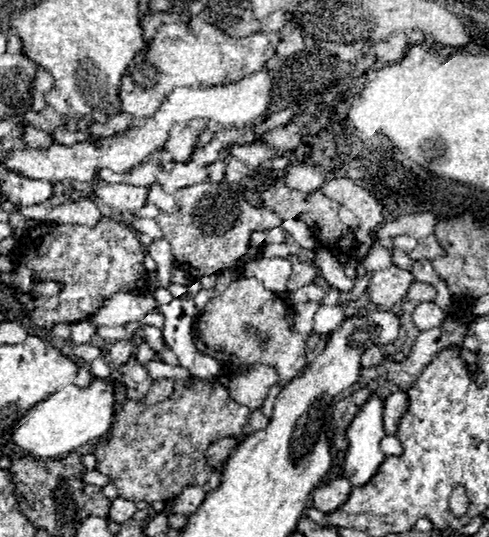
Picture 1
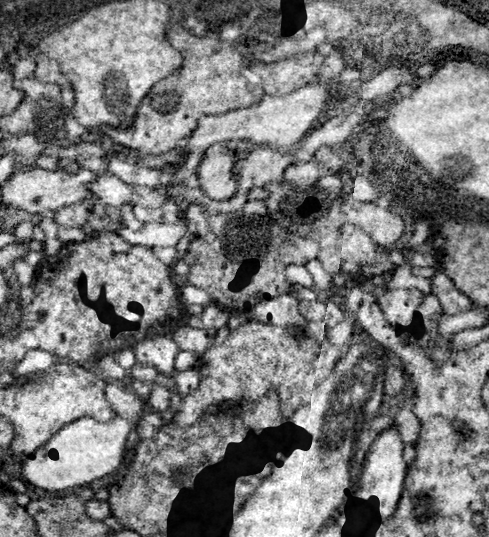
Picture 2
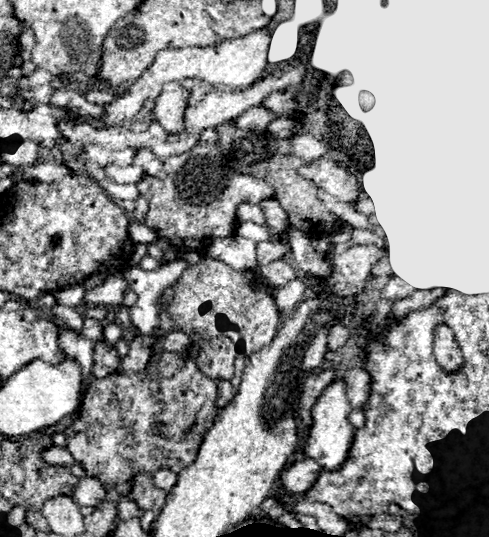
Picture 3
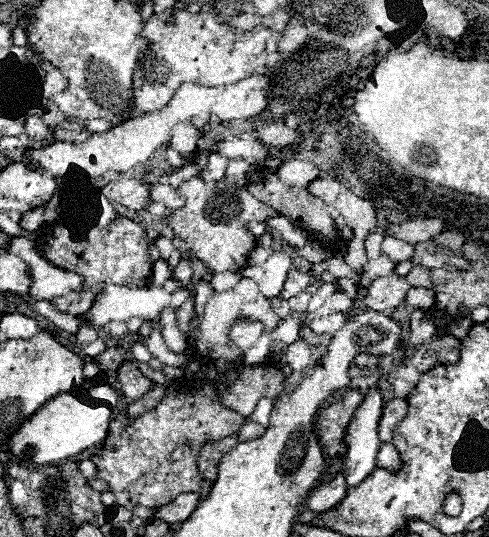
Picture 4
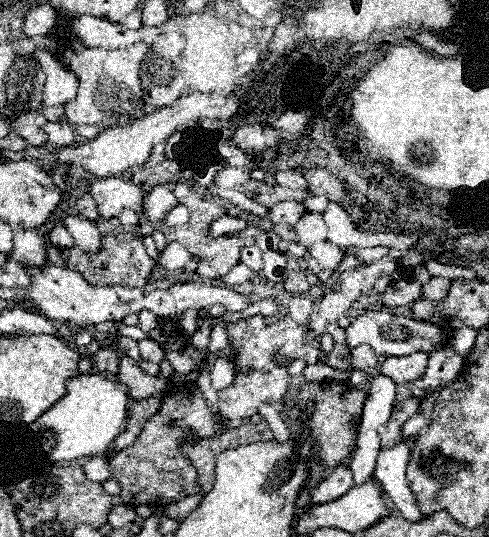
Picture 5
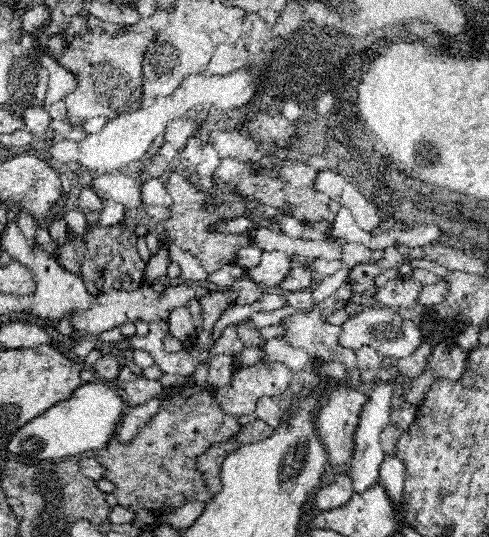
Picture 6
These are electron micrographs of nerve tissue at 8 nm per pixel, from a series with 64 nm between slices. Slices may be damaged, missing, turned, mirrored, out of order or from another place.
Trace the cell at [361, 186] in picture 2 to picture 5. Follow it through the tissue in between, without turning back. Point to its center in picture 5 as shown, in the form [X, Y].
[290, 179]

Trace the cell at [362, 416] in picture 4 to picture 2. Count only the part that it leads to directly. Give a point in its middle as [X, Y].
[380, 483]

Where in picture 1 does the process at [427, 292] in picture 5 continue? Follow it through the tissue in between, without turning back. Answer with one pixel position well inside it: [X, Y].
[423, 293]

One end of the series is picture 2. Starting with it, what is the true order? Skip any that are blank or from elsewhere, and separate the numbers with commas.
2, 3, 1, 4, 6, 5

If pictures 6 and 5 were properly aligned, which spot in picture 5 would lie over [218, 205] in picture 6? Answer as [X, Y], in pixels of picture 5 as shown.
[226, 207]

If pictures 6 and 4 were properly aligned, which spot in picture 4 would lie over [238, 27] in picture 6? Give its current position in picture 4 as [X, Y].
[233, 44]

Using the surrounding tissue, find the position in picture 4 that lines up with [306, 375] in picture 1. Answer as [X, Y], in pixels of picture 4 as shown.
[299, 380]

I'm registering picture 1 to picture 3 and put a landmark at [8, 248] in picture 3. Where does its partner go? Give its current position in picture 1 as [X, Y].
[26, 284]

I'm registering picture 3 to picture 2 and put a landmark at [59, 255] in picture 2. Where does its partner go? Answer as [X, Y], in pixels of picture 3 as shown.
[11, 190]

